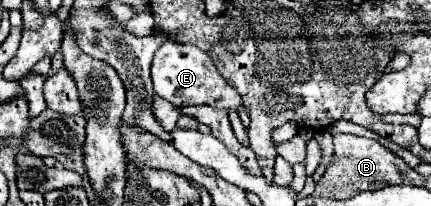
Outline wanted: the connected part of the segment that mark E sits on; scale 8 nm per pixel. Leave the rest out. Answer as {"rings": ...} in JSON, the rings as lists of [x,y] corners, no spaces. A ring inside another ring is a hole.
{"rings":[[[167,39],[153,57],[151,63],[151,79],[153,79],[153,91],[173,103],[175,107],[189,107],[189,105],[211,105],[217,109],[227,111],[239,111],[243,109],[241,95],[221,77],[217,67],[213,65],[211,57],[191,43],[175,43]]]}

